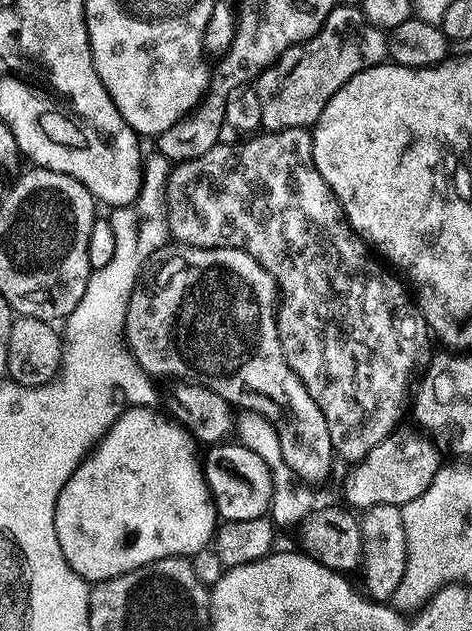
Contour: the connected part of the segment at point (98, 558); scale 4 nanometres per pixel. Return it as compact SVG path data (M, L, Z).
M131 405L124 409L123 414L109 426L107 434L99 440L99 444L91 450L90 454L83 458L77 471L73 471L73 475L59 492L57 507L55 508L57 543L61 543L61 551L69 563L69 567L73 567L73 571L77 571L77 575L81 575L83 580L88 583L113 579L122 573L139 569L143 565L152 565L161 557L190 558L191 553L199 553L206 545L208 548L212 544L217 528L217 514L215 501L211 497L211 489L207 486L207 477L203 473L200 454L199 457L195 454L197 442L178 421L172 419L168 414L167 418L165 414L158 413L157 410L158 408L155 407L144 408L141 405Z

